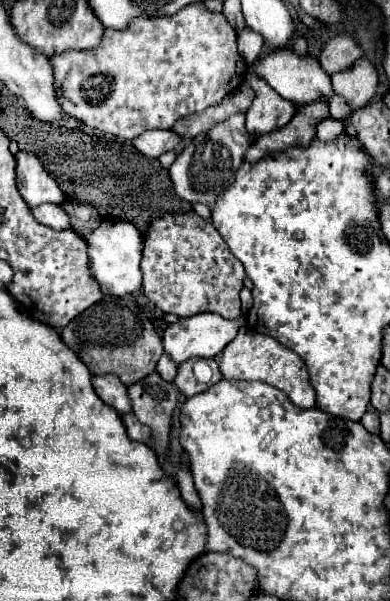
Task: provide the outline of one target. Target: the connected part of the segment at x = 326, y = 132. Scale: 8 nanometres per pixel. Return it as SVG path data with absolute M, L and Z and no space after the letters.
M327 118L323 122L317 124L317 138L319 140L331 140L331 138L337 138L341 132L345 132L345 126L343 122L339 120L333 120L333 118Z

